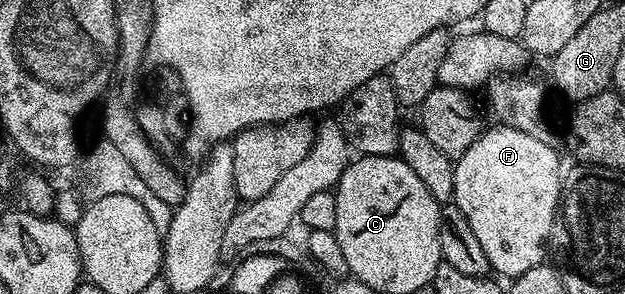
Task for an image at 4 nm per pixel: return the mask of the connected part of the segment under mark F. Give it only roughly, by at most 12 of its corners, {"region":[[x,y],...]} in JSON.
{"region":[[488,127],[453,203],[491,272],[544,263],[559,206],[546,140]]}

